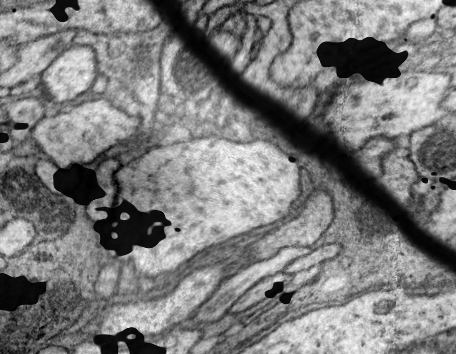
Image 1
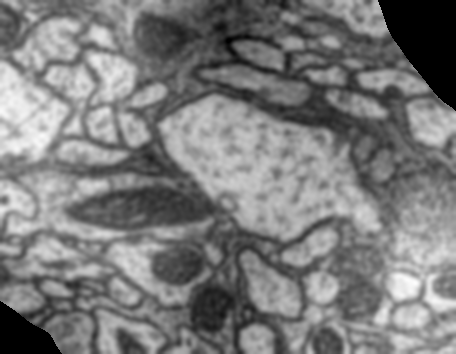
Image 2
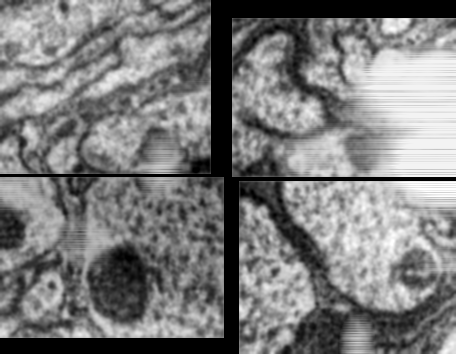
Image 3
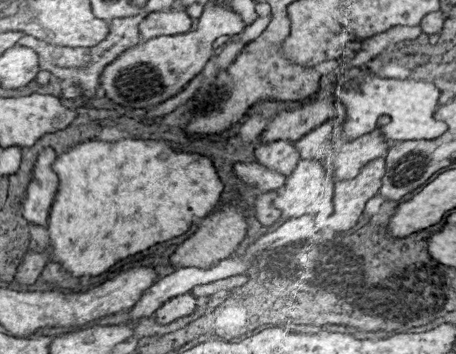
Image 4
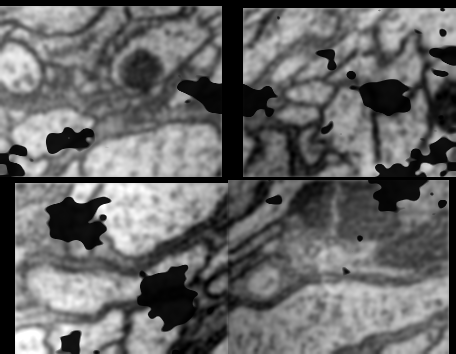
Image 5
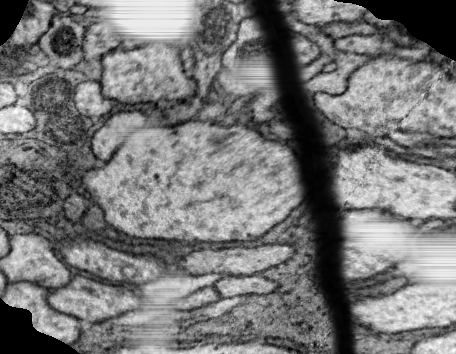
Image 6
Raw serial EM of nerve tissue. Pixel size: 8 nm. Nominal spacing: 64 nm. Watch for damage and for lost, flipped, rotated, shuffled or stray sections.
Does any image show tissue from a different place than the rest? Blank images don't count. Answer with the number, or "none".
3

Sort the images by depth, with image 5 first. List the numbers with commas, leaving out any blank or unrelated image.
5, 4, 1, 6, 2

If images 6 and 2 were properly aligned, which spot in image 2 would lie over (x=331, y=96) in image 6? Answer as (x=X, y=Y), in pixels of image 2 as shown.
(x=15, y=211)

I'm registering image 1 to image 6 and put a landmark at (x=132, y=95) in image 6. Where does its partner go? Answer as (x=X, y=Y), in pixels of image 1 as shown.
(x=85, y=152)

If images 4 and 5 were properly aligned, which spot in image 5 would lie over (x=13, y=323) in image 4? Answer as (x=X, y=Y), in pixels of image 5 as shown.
(x=80, y=312)

